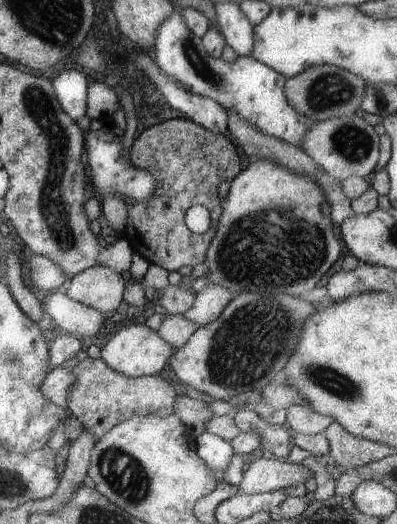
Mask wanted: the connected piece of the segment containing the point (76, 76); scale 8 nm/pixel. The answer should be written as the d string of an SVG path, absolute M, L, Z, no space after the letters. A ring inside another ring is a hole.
M66 66L52 81L61 108L73 121L87 115L89 81L79 67Z

